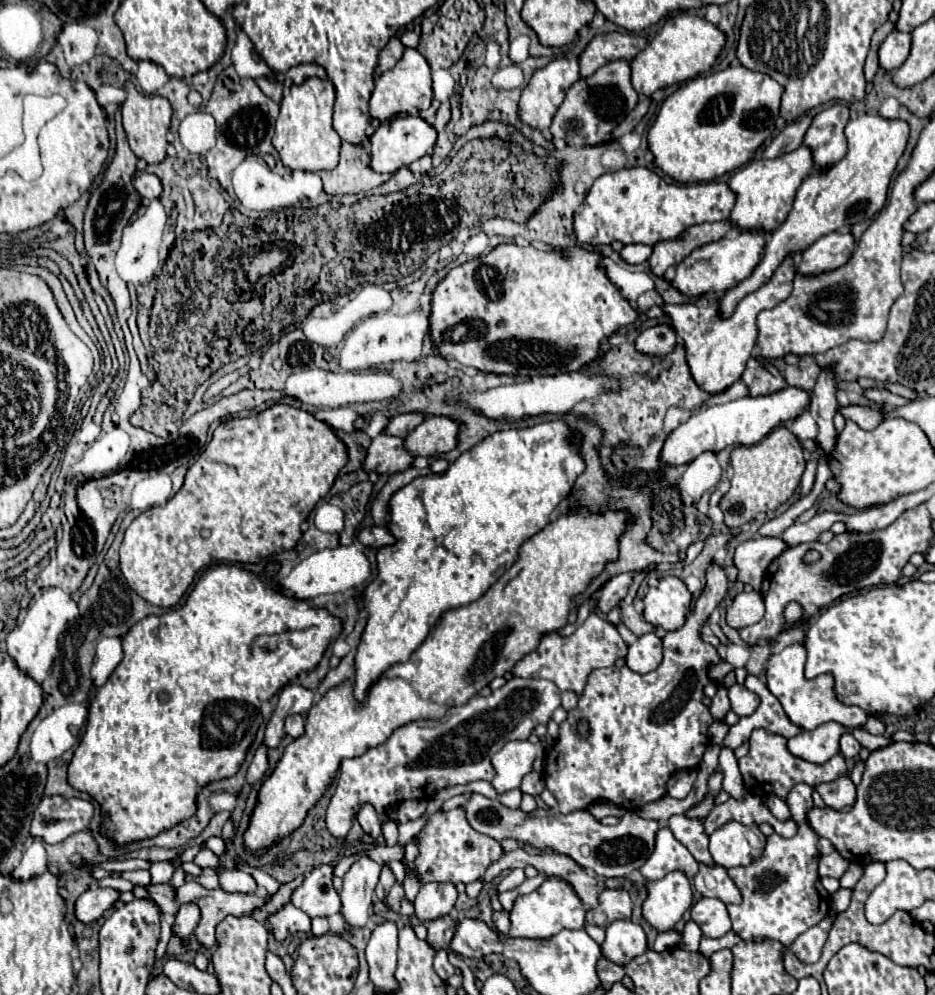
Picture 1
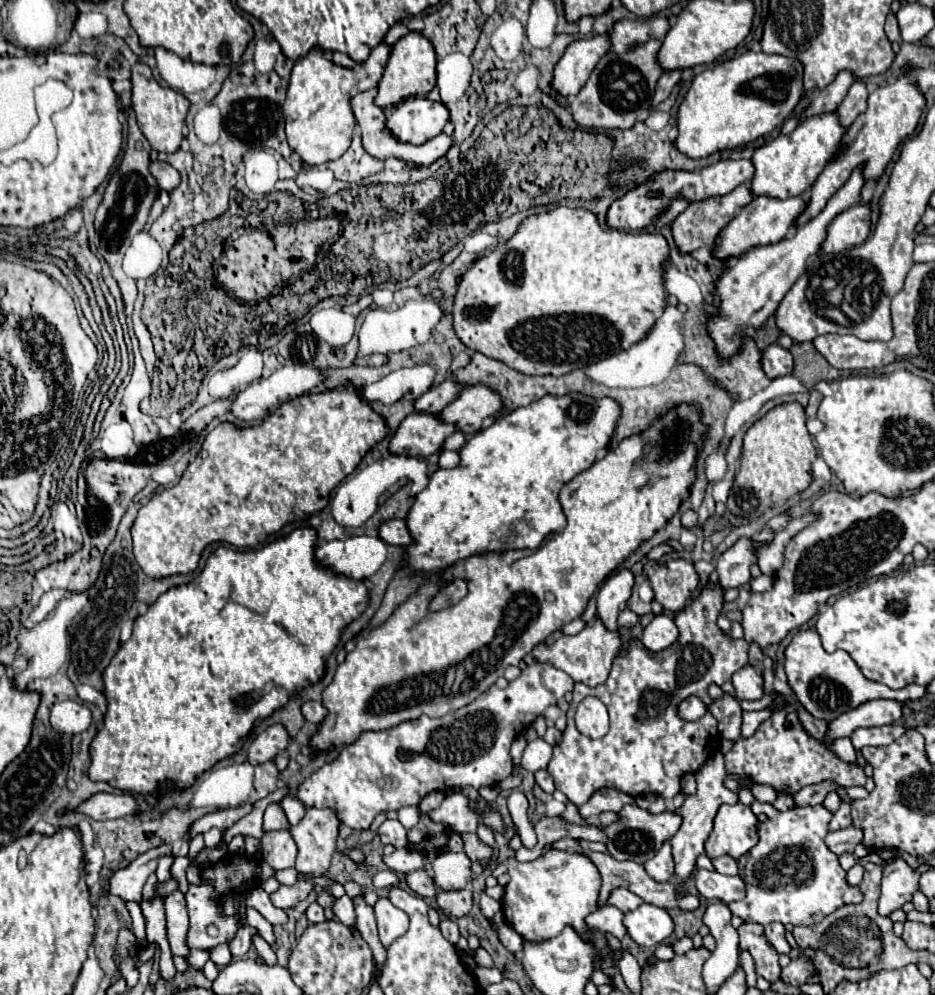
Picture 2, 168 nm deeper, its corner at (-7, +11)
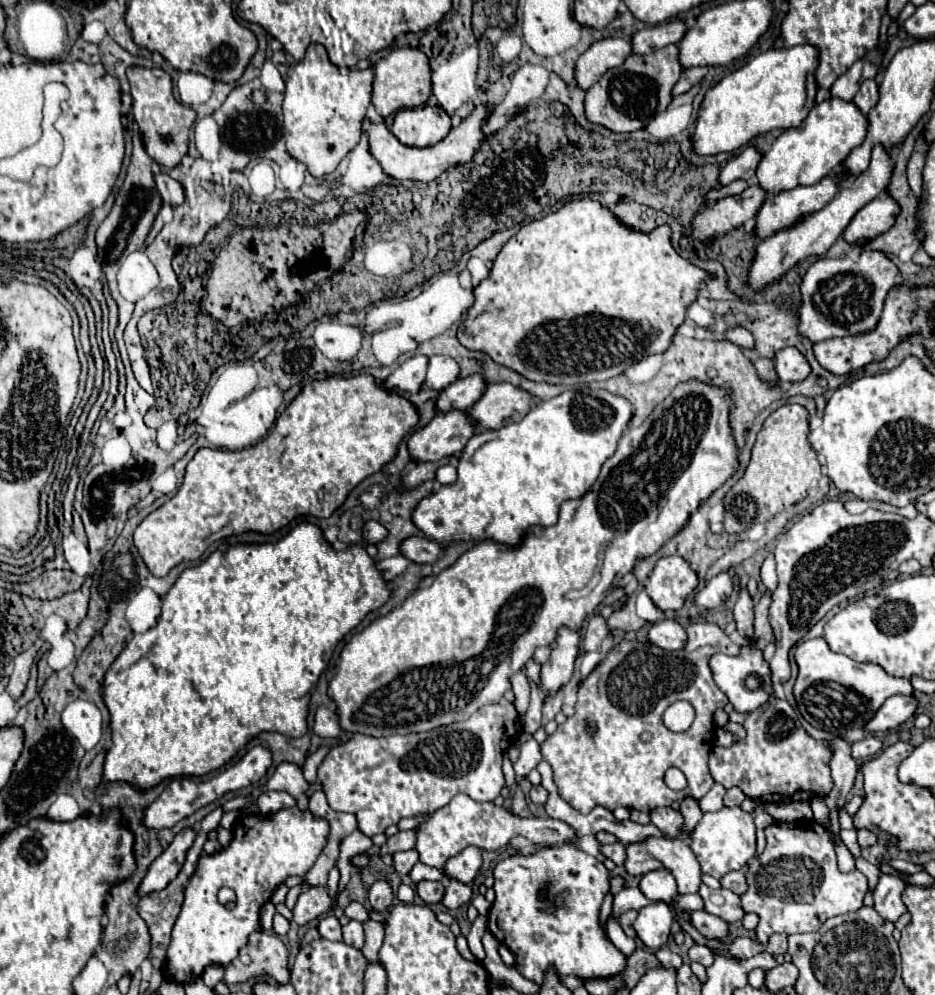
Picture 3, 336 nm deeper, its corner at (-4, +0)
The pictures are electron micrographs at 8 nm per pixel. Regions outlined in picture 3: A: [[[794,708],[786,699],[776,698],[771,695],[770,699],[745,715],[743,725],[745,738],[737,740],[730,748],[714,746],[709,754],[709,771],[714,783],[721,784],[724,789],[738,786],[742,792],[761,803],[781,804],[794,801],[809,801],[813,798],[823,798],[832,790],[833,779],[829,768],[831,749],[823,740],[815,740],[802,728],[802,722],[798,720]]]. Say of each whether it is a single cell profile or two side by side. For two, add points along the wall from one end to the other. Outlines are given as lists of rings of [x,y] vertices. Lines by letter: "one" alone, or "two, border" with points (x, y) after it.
A: one

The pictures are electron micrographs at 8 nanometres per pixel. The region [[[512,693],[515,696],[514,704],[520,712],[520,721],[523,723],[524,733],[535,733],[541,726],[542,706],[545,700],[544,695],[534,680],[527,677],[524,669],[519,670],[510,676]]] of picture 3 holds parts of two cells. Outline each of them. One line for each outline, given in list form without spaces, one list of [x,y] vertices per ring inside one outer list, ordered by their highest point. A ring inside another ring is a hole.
[[[524,669],[519,670],[510,676],[509,682],[511,684],[512,693],[515,696],[514,704],[518,712],[520,712],[520,721],[523,722],[523,717],[526,710],[529,708],[531,688],[528,682],[527,674]]]
[[[527,677],[530,683],[530,703],[529,708],[526,710],[526,713],[523,717],[523,732],[524,733],[535,733],[541,726],[542,722],[542,706],[544,706],[543,702],[545,700],[544,695],[540,690],[538,690],[538,686],[535,684],[534,680]]]

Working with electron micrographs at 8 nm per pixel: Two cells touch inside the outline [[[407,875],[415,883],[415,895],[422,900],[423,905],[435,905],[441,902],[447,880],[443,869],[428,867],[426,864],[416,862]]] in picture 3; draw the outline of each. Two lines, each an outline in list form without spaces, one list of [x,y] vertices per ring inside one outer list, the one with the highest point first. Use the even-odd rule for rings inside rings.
[[[416,862],[411,872],[407,875],[410,876],[410,880],[414,883],[421,882],[421,880],[443,882],[447,880],[443,869],[428,867],[426,864],[421,864],[421,862]]]
[[[421,880],[415,885],[415,895],[422,900],[423,905],[438,904],[444,897],[446,882]]]

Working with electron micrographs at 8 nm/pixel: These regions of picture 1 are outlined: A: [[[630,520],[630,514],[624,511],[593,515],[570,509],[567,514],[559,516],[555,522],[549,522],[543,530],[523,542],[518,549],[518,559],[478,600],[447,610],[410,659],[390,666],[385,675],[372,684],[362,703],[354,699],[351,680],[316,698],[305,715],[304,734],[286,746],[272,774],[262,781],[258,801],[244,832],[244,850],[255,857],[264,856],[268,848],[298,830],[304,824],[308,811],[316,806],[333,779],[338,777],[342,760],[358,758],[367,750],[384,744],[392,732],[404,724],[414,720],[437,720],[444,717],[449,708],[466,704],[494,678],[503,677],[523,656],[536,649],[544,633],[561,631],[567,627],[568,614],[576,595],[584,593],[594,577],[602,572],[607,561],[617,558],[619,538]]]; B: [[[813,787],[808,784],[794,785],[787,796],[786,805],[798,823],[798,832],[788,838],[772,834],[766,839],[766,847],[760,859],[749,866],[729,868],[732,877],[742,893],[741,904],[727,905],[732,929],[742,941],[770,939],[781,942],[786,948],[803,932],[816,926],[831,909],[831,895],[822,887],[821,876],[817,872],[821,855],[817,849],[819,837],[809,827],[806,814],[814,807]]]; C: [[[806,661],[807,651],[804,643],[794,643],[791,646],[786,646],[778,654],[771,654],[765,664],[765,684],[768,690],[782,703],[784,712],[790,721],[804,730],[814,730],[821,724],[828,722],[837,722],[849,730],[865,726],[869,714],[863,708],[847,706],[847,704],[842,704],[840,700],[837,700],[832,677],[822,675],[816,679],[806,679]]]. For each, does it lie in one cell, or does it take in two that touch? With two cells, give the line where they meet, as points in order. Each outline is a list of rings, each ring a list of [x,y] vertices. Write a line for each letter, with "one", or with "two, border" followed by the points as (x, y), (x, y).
A: one
B: one
C: one

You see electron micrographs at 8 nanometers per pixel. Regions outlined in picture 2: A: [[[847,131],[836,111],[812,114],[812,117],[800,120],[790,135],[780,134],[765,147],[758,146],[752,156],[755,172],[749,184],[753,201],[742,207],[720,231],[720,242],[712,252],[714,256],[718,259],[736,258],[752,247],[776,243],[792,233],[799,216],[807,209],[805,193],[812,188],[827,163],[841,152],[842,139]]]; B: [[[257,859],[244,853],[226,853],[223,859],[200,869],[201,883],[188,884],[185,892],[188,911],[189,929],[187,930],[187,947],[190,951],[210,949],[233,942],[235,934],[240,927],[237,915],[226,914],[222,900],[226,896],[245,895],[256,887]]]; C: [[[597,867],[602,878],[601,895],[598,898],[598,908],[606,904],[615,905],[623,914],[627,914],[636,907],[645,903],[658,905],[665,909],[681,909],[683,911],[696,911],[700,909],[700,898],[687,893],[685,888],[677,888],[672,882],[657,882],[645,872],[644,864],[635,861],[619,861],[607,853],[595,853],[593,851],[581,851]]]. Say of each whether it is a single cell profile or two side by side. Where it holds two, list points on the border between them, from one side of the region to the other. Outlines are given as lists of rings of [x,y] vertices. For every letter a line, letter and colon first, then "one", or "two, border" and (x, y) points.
A: two, border (804, 194), (799, 193), (794, 196), (785, 197), (761, 194), (754, 197)
B: one
C: two, border (643, 902), (628, 888), (619, 886), (608, 896), (608, 903)

